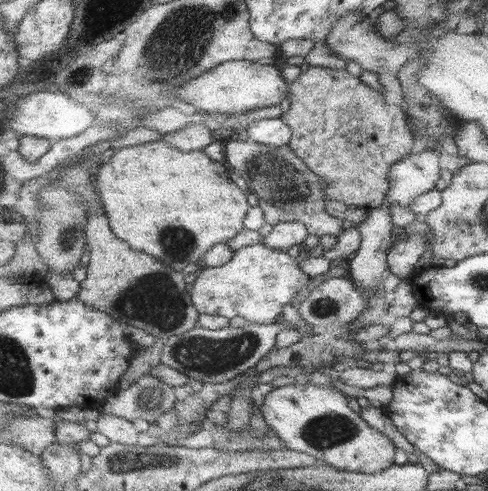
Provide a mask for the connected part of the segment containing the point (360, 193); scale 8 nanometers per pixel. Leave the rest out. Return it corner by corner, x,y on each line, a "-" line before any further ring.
310,67
293,82
290,90
290,109
282,115
285,124
292,128
289,146
295,156
328,182
326,197
351,207
381,208
390,191
392,168
407,159
415,146
415,136
404,108
387,104
381,92
367,86
346,69

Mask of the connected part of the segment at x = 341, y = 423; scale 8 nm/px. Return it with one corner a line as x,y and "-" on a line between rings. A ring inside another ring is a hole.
299,378
295,383
272,389
261,413
288,449
305,452
339,470
377,474
391,468
395,446
349,406
349,398
335,387
325,388

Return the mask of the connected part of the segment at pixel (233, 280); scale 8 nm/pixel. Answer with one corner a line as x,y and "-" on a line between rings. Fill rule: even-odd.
263,243
249,245
235,251
234,257
221,267
205,268
193,284
192,301
200,314
219,315
227,318
241,316
251,323
271,324
283,312
285,304
291,304
293,296
309,284
310,276
303,272
297,259
291,258
287,251
279,251

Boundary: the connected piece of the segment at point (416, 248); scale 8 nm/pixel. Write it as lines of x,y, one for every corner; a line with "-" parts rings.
409,234
408,238
395,241
388,252
388,271
398,275
401,280
410,279
420,268
419,260
425,252
425,240
429,235

